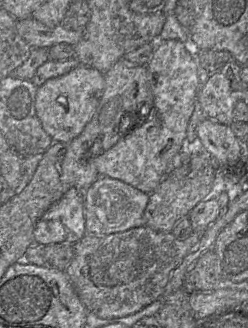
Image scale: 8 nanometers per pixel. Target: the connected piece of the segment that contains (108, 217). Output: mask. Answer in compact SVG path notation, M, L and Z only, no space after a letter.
M99 177L84 190L84 215L86 235L107 236L145 226L145 209L149 194L129 184L109 177Z

